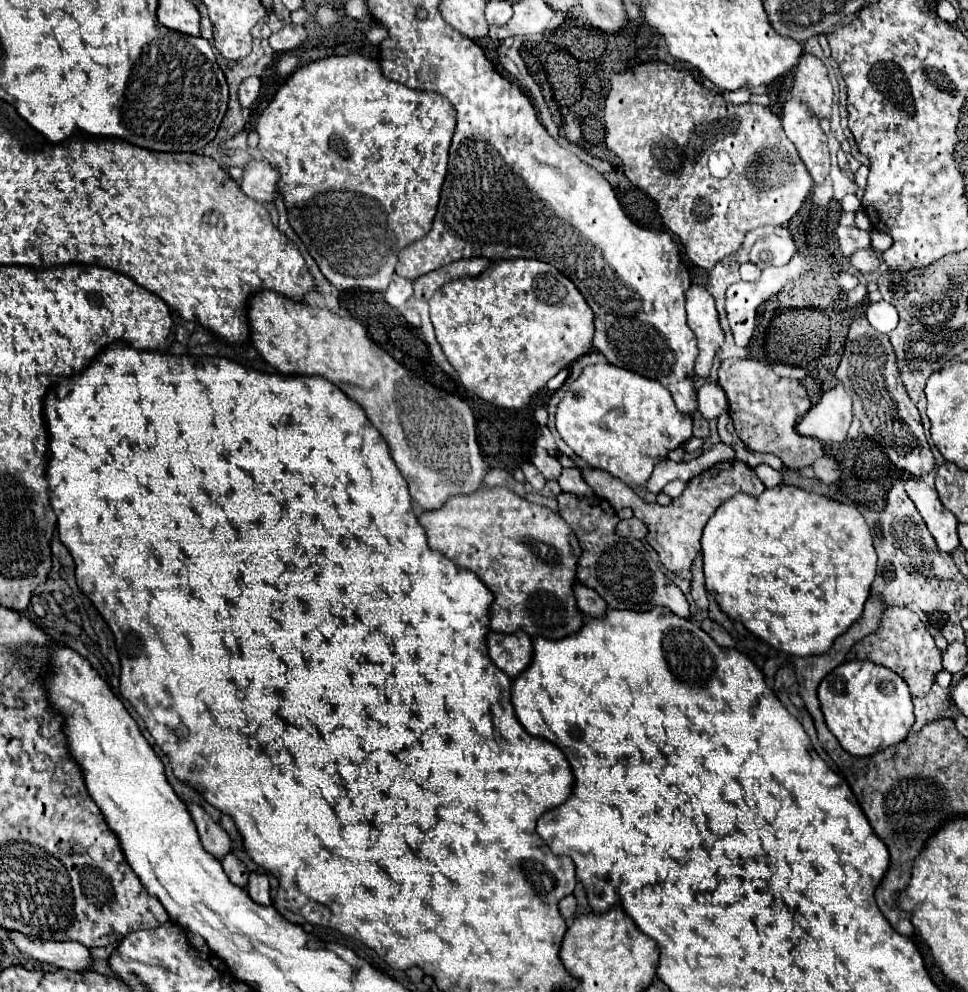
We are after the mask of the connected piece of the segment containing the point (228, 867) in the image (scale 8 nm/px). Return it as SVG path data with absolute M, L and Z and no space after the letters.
M232 853L222 859L222 867L224 867L228 879L230 879L234 885L238 885L238 887L242 887L242 889L248 885L248 869L246 869L246 865L244 865L242 861L238 861Z

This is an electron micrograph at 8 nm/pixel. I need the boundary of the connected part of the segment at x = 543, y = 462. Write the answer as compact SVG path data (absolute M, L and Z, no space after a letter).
M536 447L532 451L532 463L536 465L536 469L546 477L546 479L558 479L562 473L562 465L558 463L556 457L552 457L546 449Z

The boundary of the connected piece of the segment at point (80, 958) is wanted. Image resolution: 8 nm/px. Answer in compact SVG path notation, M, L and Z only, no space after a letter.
M8 931L12 943L26 955L56 965L60 969L86 973L94 965L94 957L90 955L90 949L76 943L76 941L42 941L36 937L28 937L24 933Z

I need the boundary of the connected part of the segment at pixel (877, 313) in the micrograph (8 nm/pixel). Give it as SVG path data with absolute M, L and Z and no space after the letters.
M886 301L868 305L866 307L866 317L868 317L870 325L884 335L888 335L898 325L898 311Z

